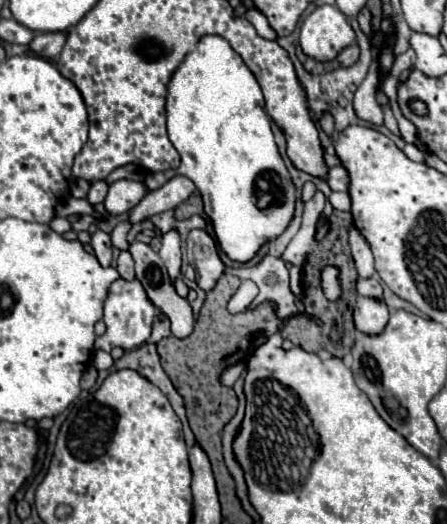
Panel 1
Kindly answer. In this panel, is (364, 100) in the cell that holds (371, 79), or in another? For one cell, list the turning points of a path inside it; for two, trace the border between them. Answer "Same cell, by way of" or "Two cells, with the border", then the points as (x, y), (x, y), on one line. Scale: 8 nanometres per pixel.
Same cell, by way of (367, 90)

